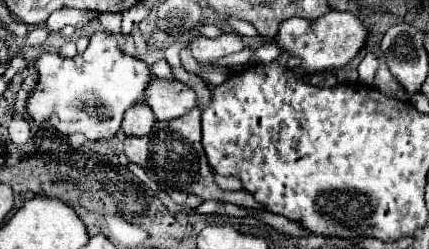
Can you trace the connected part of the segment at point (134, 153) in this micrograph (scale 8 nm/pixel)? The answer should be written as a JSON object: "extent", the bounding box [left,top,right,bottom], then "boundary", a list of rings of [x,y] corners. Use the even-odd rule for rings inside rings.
{"extent":[125,109,265,211],"boundary":[[[191,109],[191,113],[169,119],[169,121],[157,121],[151,129],[149,135],[145,137],[125,137],[125,155],[129,157],[131,163],[143,167],[147,175],[159,183],[163,191],[175,189],[175,191],[185,191],[185,193],[195,193],[201,199],[215,199],[223,203],[233,203],[245,209],[255,209],[263,211],[265,207],[255,201],[251,193],[245,191],[223,191],[219,185],[213,181],[213,171],[207,165],[207,157],[203,153],[201,145],[201,111]]]}

